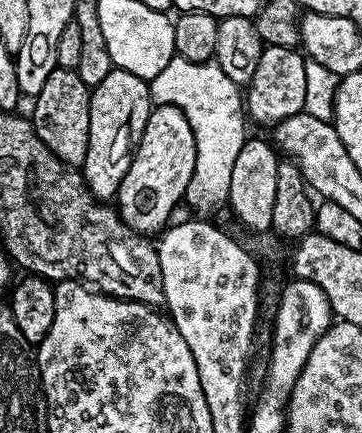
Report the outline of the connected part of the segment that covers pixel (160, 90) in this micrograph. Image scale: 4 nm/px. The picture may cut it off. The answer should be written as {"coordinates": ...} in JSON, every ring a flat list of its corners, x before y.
{"coordinates":[[177,56,148,85,154,106,180,108,188,124,192,124,192,136,196,140,196,168,192,172,192,180,188,180,184,202,195,211,210,210,220,202,225,203,230,197,236,156,240,156,240,148,244,148,248,137,248,131,242,127,243,91,224,76,217,62,193,62]]}

